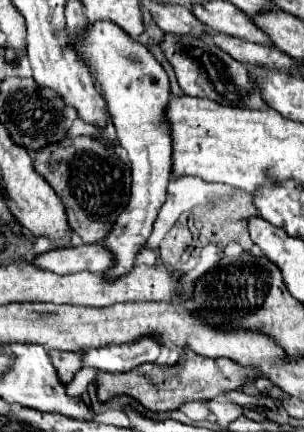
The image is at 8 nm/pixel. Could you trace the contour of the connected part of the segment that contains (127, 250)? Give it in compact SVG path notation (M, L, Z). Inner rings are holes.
M113 22L85 24L81 34L71 40L71 46L83 64L93 72L93 78L107 102L111 122L117 130L117 140L127 150L131 160L131 200L117 218L113 230L105 236L105 240L101 240L113 256L113 266L105 270L105 278L119 278L135 266L135 258L145 248L157 214L167 198L167 184L171 180L173 166L171 126L167 120L167 104L171 96L169 78L155 56Z

